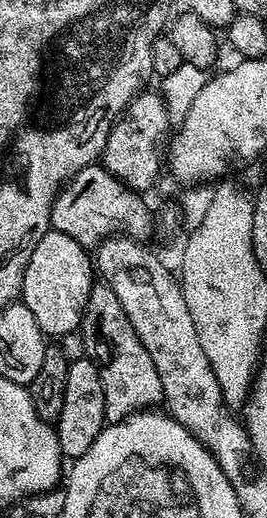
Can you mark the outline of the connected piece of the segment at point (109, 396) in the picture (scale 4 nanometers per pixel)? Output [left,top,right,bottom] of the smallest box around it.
[80,283,163,422]

